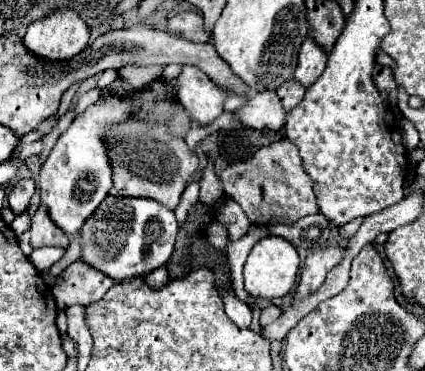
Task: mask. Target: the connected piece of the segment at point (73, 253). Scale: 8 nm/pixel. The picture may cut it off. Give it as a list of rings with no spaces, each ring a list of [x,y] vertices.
[[[75,235],[75,237],[71,239],[71,243],[69,243],[69,247],[67,247],[67,253],[49,269],[49,273],[51,273],[53,277],[59,277],[59,273],[61,273],[65,267],[69,267],[71,263],[75,263],[77,259],[81,259],[81,235]]]

